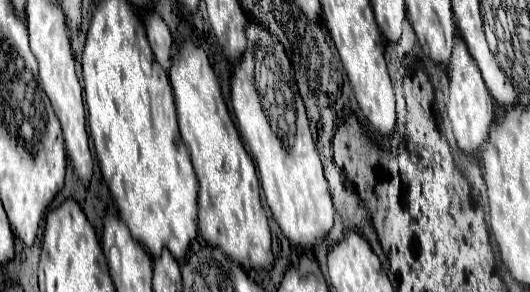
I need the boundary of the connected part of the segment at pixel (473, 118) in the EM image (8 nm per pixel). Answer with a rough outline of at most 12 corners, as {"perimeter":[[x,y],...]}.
{"perimeter":[[462,37],[448,65],[458,147],[482,147],[494,99]]}

